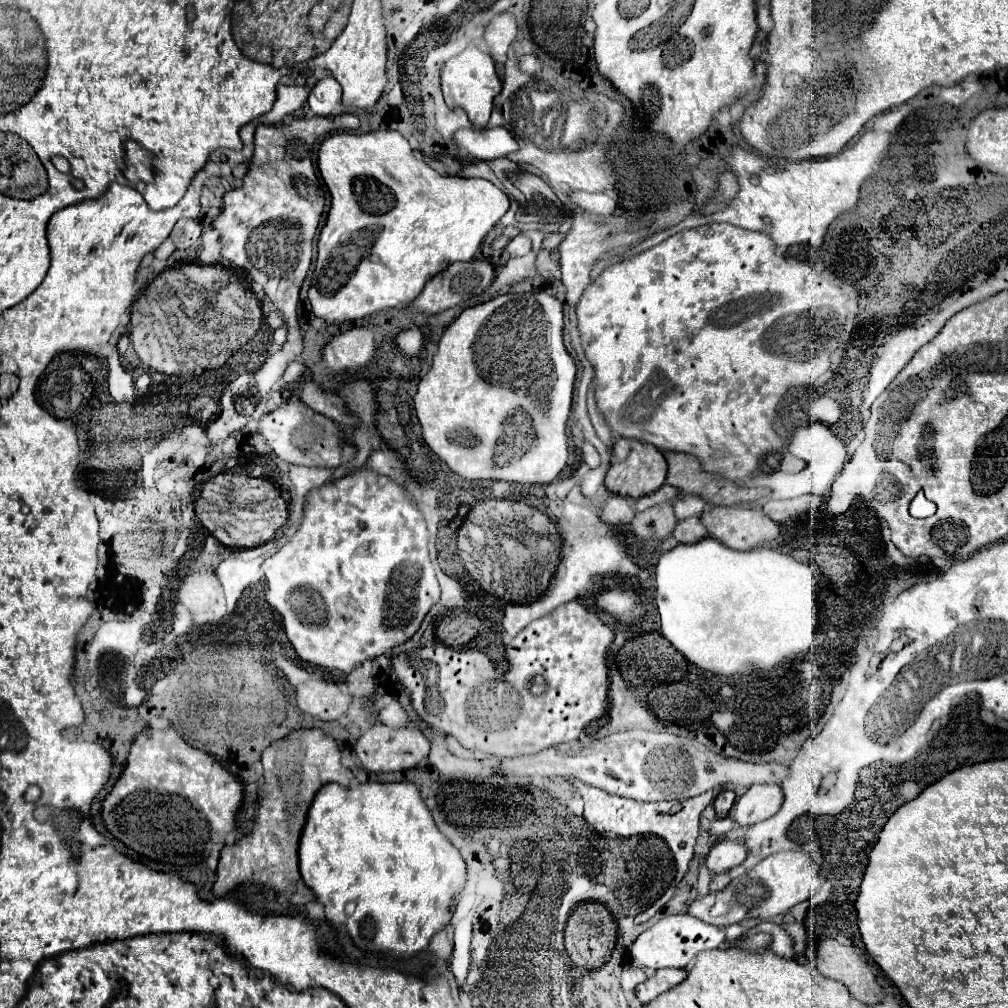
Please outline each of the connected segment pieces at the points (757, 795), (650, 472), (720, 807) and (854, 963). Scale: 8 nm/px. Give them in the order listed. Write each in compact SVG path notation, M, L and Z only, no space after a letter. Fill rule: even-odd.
M756 784L734 804L734 822L740 826L758 824L774 816L782 806L782 788L776 784Z
M620 438L614 444L612 466L610 466L604 482L606 482L606 488L618 496L642 498L642 496L648 496L648 492L656 492L664 484L666 470L668 470L666 458L656 448L650 448L648 444L642 444L636 440Z
M722 790L722 792L714 798L714 808L716 808L716 814L718 814L720 818L724 818L724 816L730 812L730 808L732 808L734 800L736 800L736 794L734 794L732 790Z
M832 938L820 940L814 954L814 966L822 976L842 982L858 1002L866 1006L882 1002L882 986L852 946L844 946Z

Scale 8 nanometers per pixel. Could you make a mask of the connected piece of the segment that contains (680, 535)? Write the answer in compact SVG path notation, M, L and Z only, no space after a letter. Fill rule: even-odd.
M692 516L692 518L678 522L676 530L674 530L674 538L682 540L682 542L698 542L706 536L708 536L708 532L706 532L706 526L702 524L700 516Z

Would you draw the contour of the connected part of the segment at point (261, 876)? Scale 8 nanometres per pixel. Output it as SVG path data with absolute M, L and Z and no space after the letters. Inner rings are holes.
M316 728L298 730L274 742L270 748L264 750L262 766L266 798L258 808L258 820L250 836L232 846L224 846L212 894L226 896L238 886L250 882L266 886L276 894L284 894L296 906L306 906L314 898L298 872L298 842L306 824L310 804L316 792L328 782L350 786L352 772L340 764L338 744Z

